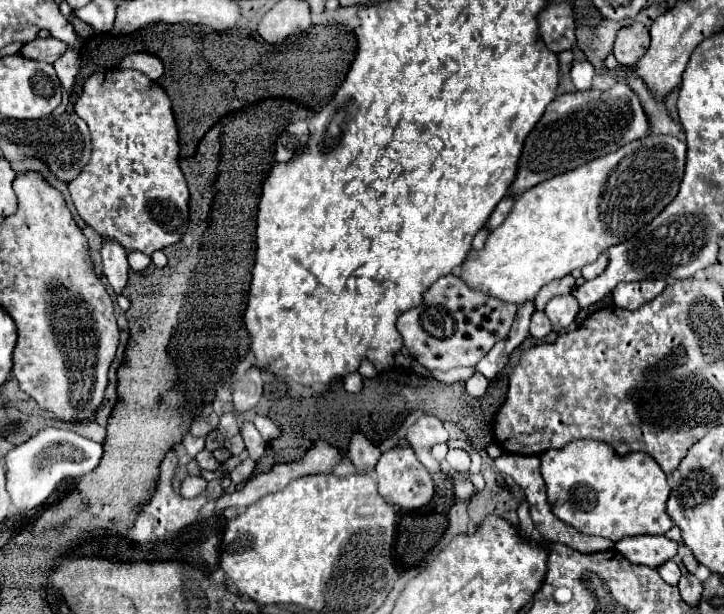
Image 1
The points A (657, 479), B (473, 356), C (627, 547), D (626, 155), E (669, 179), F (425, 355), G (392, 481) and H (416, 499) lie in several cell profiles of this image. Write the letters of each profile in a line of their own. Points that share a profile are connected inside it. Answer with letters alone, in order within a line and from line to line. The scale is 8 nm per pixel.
A
B F
C
D E
G H

